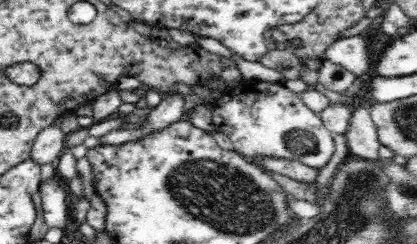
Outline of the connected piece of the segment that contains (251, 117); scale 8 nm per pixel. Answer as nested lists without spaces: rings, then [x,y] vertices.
[[[249,79],[243,81],[235,89],[223,92],[218,99],[209,103],[212,115],[212,125],[218,131],[223,131],[233,143],[233,151],[249,160],[253,157],[271,156],[297,160],[312,168],[319,169],[326,165],[334,150],[332,134],[324,126],[319,114],[305,107],[300,94],[291,91],[284,84]]]

